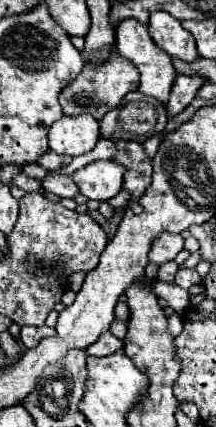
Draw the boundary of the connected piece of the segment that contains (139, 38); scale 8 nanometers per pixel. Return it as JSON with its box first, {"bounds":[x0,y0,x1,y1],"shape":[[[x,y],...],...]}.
{"bounds":[115,19,177,103],"shape":[[[123,19],[117,29],[115,29],[115,35],[117,35],[117,51],[121,57],[129,59],[141,73],[141,85],[139,85],[139,91],[143,95],[149,95],[149,97],[155,97],[157,101],[161,103],[167,103],[169,99],[169,91],[171,91],[171,85],[177,77],[173,65],[171,65],[171,57],[153,43],[153,39],[149,37],[149,31],[147,31],[147,25],[139,23],[137,19]]]}

